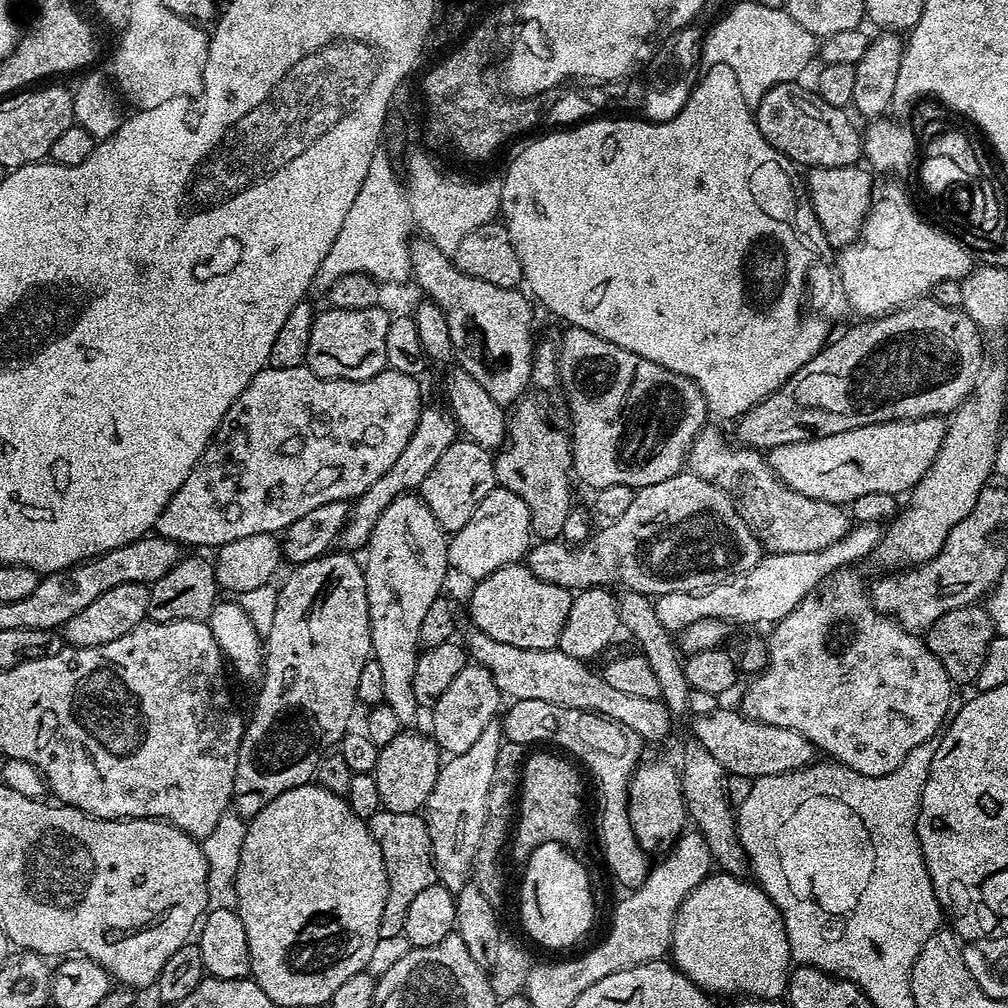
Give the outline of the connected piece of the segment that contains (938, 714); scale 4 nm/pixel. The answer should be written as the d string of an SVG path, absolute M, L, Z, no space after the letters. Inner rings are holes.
M841 570L828 576L815 588L815 591L809 593L807 597L794 609L786 618L776 621L771 625L766 645L768 648L768 664L762 674L756 674L751 677L748 689L744 692L738 704L739 711L748 716L751 720L757 720L770 726L782 726L790 730L798 730L817 749L825 752L825 757L831 758L837 764L844 764L850 770L854 770L863 776L881 776L890 774L902 764L906 754L914 750L914 746L922 746L922 742L933 739L945 727L946 721L950 716L952 704L952 691L954 685L952 680L946 674L942 662L930 654L927 643L917 633L908 632L895 620L886 618L882 613L876 611L871 599L862 589L856 585L856 576L852 570Z

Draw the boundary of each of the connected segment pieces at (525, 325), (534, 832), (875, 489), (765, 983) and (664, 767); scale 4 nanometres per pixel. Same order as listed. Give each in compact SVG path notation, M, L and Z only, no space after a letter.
M413 239L410 244L411 275L421 293L446 314L455 363L471 374L494 402L501 406L515 405L529 391L532 382L533 301L516 288L494 286L494 282L482 282L482 278L466 274L434 241L419 239Z
M552 750L533 752L536 753L533 756L531 753L522 765L518 811L510 836L510 856L512 852L513 858L519 862L528 861L530 854L543 844L562 844L569 850L576 850L584 840L584 784L576 773L577 765Z
M942 416L882 422L874 426L858 426L858 430L846 430L842 434L830 434L826 438L817 440L790 442L786 446L771 449L766 459L778 479L790 490L806 498L818 498L822 502L848 506L852 501L862 498L862 494L896 496L901 494L900 492L907 493L930 470L932 463L938 458L947 430L948 425Z
M709 874L701 884L694 886L676 911L672 926L670 960L679 972L702 991L713 997L781 999L788 991L788 978L794 961L786 926L778 906L763 888L747 879L731 874Z
M664 760L641 763L628 786L628 817L640 847L645 850L671 845L685 831L686 811L677 765Z

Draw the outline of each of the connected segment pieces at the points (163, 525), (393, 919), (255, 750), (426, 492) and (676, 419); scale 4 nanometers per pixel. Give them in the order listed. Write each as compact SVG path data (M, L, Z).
M306 366L262 369L226 410L212 443L157 518L155 535L181 546L197 544L218 550L226 542L250 538L250 534L283 533L302 514L326 506L326 502L355 501L406 450L422 411L420 382L415 376L391 370L369 380L331 380L318 378Z
M383 810L367 817L370 834L374 834L374 842L378 842L378 850L382 850L382 858L388 875L388 893L386 906L382 906L382 922L380 938L394 938L401 935L406 922L406 910L410 910L410 902L426 886L437 883L436 867L432 861L430 834L423 815L394 814Z
M336 551L295 565L284 585L279 585L274 622L262 640L264 685L256 696L252 716L250 712L250 719L245 723L234 774L232 804L244 818L256 816L258 810L274 802L278 794L286 794L286 790L294 790L294 786L309 783L315 777L316 767L326 749L339 745L345 732L349 731L352 711L358 708L358 678L362 675L362 666L366 666L372 655L366 578L361 561L352 557L355 555Z
M458 438L446 450L446 454L438 458L434 470L426 474L418 495L426 502L426 506L430 506L430 514L434 514L445 533L451 534L466 526L474 510L478 510L478 502L482 502L482 498L486 498L486 494L490 494L494 487L497 487L497 483L493 453L472 440Z
M569 327L567 331L568 333L561 340L558 340L558 367L560 369L560 387L570 417L572 467L575 479L579 483L581 480L582 483L589 484L589 489L592 490L606 486L630 486L637 489L654 486L654 482L666 482L666 478L677 476L685 467L688 451L694 442L694 438L710 420L708 403L702 394L702 390L698 390L698 386L689 376L674 374L670 370L666 370L666 366L658 366L658 362L650 362L650 358L642 358L622 346L614 346L614 342L610 342L606 338L598 338L598 334L590 334L590 330Z

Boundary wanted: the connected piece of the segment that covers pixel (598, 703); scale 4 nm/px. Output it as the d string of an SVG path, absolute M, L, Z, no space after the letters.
M473 631L471 635L469 640L466 640L466 650L469 657L473 660L473 663L488 669L492 673L496 686L503 697L513 701L554 702L556 705L586 709L588 712L599 712L601 716L608 716L612 720L621 720L623 724L630 726L630 730L634 730L634 734L638 734L641 740L645 742L666 739L668 731L672 728L674 716L668 711L661 699L651 700L650 698L638 698L635 694L621 694L619 690L614 690L614 686L610 686L610 682L606 682L599 671L594 672L585 661L572 658L559 648L550 651L526 650L525 647L497 642L478 631Z

